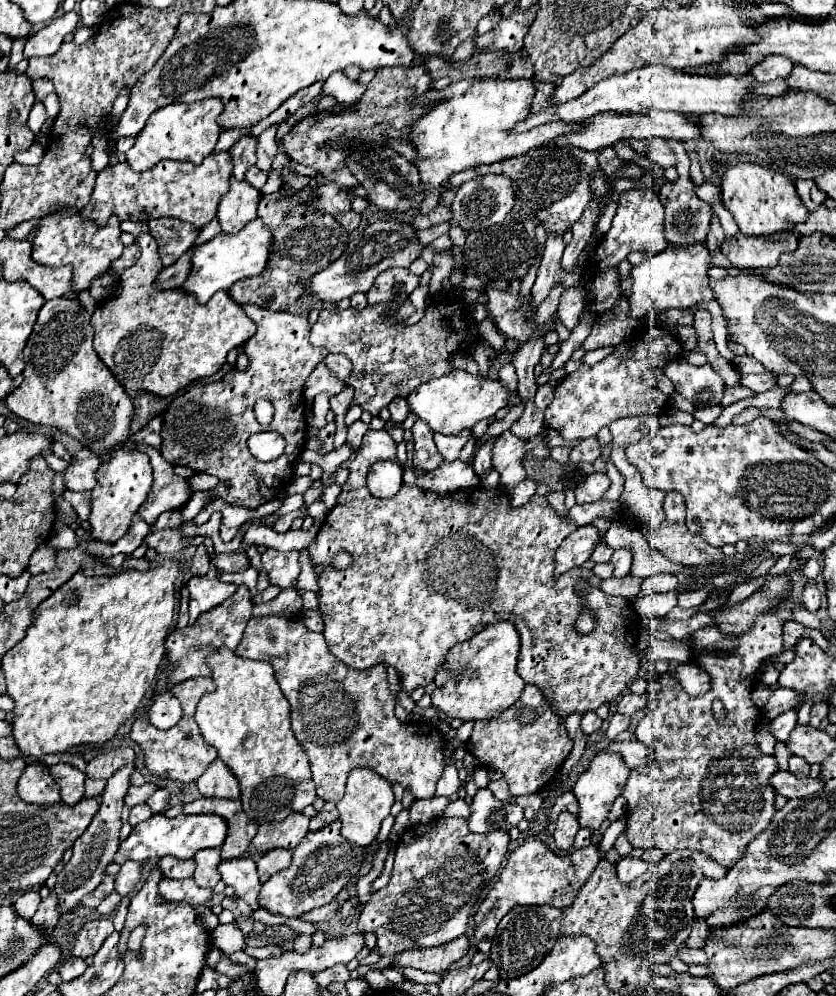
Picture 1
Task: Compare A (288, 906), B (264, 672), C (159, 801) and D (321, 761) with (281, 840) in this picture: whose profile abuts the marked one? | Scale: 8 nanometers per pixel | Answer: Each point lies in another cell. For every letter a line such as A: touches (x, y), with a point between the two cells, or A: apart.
A: touches (300, 841)
B: touches (280, 819)
C: apart
D: apart

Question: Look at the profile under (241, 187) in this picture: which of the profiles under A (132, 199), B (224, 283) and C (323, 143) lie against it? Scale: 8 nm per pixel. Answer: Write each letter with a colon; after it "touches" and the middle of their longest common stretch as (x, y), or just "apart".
A: touches (223, 195)
B: touches (239, 230)
C: apart

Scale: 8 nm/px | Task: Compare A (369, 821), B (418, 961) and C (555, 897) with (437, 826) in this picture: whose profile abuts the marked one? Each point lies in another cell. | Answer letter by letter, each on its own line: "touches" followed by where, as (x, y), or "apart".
A: apart
B: touches (429, 947)
C: touches (482, 900)

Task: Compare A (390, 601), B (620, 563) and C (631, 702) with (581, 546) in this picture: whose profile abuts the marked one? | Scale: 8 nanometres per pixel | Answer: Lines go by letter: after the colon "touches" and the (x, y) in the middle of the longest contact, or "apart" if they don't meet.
A: touches (554, 559)
B: apart
C: apart

